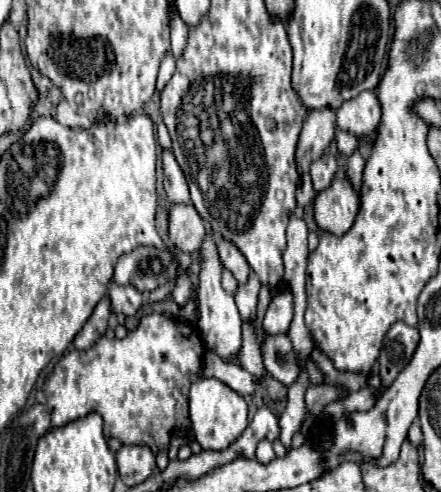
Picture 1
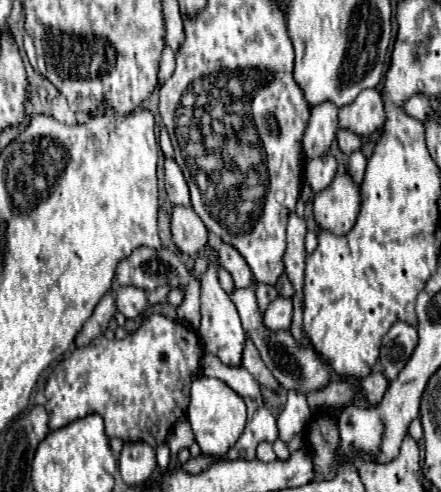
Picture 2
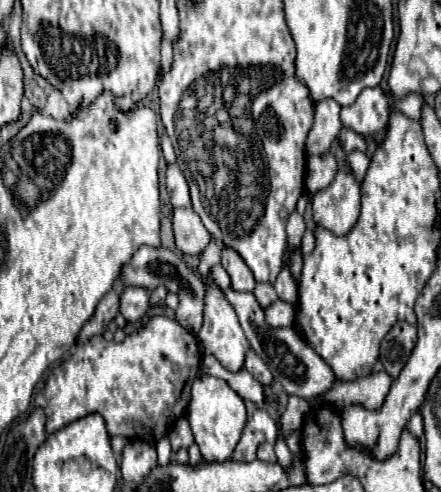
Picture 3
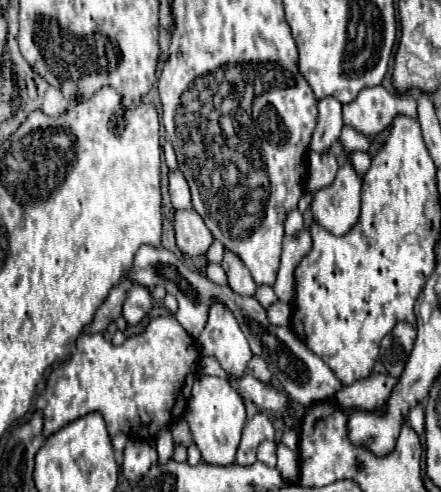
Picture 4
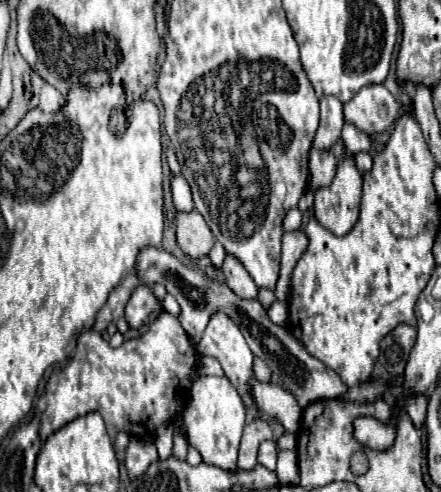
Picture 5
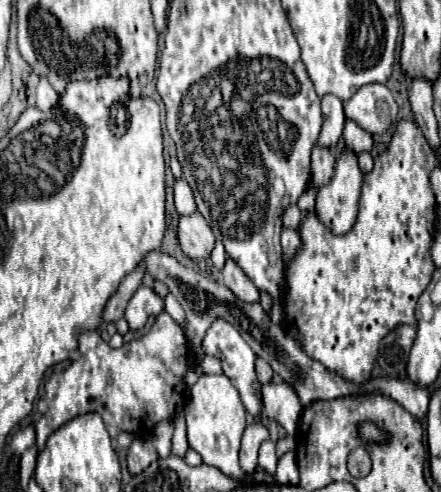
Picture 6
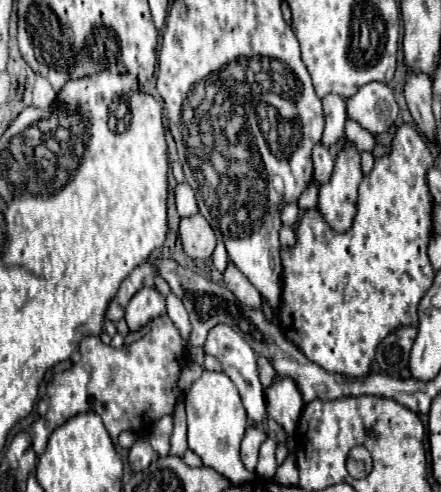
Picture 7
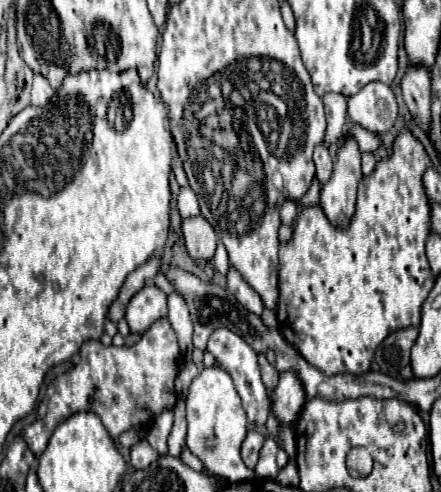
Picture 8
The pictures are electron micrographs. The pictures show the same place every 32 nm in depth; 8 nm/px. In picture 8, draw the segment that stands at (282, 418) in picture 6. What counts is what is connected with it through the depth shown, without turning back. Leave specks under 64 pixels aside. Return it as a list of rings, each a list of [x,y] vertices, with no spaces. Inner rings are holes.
[[[282,372],[278,386],[270,392],[272,414],[278,422],[294,426],[296,416],[304,406],[304,390],[296,372]]]

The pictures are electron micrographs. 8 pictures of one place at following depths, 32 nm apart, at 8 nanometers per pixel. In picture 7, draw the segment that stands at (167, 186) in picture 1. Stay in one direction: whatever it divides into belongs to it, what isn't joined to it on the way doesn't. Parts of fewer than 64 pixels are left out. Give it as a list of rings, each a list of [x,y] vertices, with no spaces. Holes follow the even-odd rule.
[[[180,182],[176,186],[176,208],[180,216],[192,216],[198,212],[198,204],[196,204],[196,196],[192,192],[192,188],[186,182]]]

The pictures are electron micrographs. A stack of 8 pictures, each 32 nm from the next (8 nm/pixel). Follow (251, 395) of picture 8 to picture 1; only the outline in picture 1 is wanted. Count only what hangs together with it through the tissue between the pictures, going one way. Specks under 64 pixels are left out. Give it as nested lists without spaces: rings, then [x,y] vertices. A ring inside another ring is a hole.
[[[208,232],[204,236],[204,242],[200,248],[200,284],[198,284],[200,322],[198,322],[198,326],[200,326],[206,348],[216,352],[224,360],[232,360],[232,356],[236,356],[236,352],[240,350],[240,344],[242,344],[242,328],[240,328],[242,320],[240,320],[238,308],[234,304],[234,298],[224,292],[220,280],[222,280],[222,264],[218,258],[214,236]]]

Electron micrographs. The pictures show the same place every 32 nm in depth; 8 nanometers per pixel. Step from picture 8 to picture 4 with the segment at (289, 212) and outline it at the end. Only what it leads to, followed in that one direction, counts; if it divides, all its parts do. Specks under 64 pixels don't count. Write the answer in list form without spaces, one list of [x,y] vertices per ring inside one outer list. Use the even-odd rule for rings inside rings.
[[[292,210],[286,218],[286,234],[288,236],[298,236],[304,230],[304,222],[302,222],[302,214],[298,210]]]

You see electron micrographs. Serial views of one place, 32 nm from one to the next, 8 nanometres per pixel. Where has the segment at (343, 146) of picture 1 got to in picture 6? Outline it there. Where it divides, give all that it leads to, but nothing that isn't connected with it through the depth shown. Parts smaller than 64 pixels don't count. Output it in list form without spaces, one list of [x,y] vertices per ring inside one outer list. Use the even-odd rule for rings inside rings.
[[[350,120],[344,126],[342,138],[346,142],[346,148],[352,150],[352,152],[356,152],[356,154],[372,148],[372,136],[368,132],[364,132],[360,126],[356,126],[354,122],[350,122]]]

